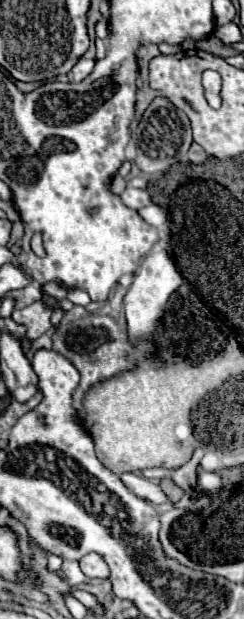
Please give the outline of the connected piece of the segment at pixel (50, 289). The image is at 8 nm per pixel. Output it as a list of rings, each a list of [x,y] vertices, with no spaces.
[[[56,282],[43,285],[42,292],[57,301],[64,299],[67,295],[67,289],[64,286],[60,286],[60,284],[56,284]]]

